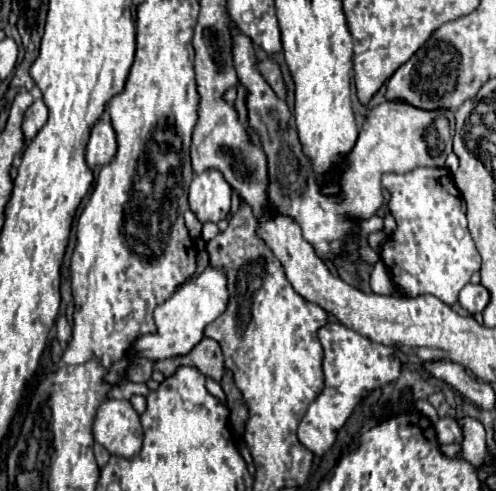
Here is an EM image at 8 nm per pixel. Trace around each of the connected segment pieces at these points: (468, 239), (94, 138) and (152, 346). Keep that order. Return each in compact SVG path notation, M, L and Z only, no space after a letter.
M416 168L408 174L384 174L382 186L390 192L388 208L396 218L398 228L386 238L382 246L382 260L388 264L392 278L404 296L434 294L446 304L456 304L458 292L470 282L470 276L480 268L480 254L466 226L466 214L462 212L460 192L452 182L452 174L446 168Z
M98 120L96 126L92 128L88 146L86 146L86 160L92 166L104 166L114 160L114 154L118 150L116 144L116 134L110 122Z
M208 266L200 276L190 278L186 284L182 284L172 298L168 298L164 304L160 304L154 310L156 326L160 328L156 334L140 336L132 350L136 356L144 356L150 360L164 360L174 356L188 354L202 338L206 324L214 322L218 316L224 314L228 306L228 290L226 290L226 274L222 268Z

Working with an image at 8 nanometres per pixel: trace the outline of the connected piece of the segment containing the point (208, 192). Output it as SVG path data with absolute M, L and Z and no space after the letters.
M216 168L196 174L188 188L190 210L200 222L218 222L226 218L230 212L230 198L232 188Z

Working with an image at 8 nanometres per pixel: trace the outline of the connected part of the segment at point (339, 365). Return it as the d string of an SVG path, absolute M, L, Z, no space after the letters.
M332 322L332 324L326 324L324 328L320 328L318 336L320 336L320 344L324 348L326 386L324 386L322 394L310 404L304 418L300 420L298 440L308 450L322 456L334 444L338 430L350 418L354 406L374 388L380 388L392 380L396 380L402 370L402 364L394 356L392 348L388 348L384 344L376 344L338 322Z

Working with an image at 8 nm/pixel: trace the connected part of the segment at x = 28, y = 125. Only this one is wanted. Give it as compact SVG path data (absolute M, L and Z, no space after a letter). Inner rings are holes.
M34 100L34 104L24 112L22 120L22 132L26 138L26 144L36 136L36 132L44 126L44 120L48 118L48 110L42 100Z

